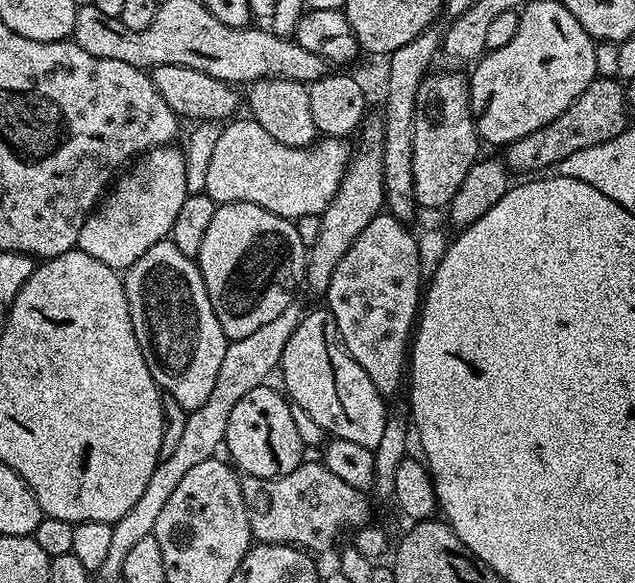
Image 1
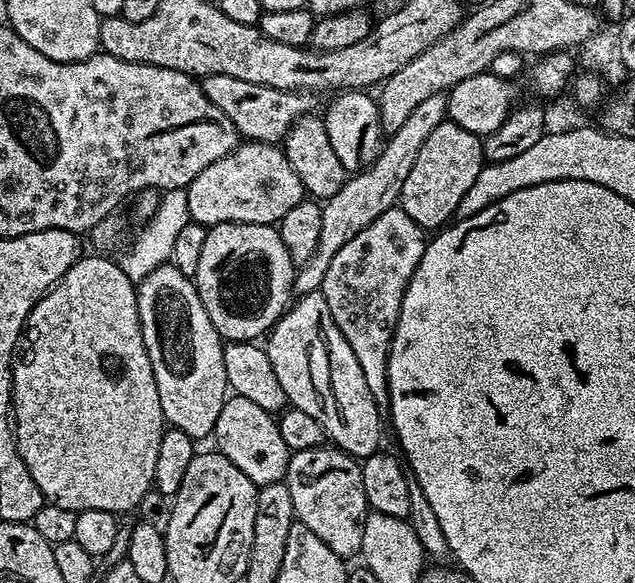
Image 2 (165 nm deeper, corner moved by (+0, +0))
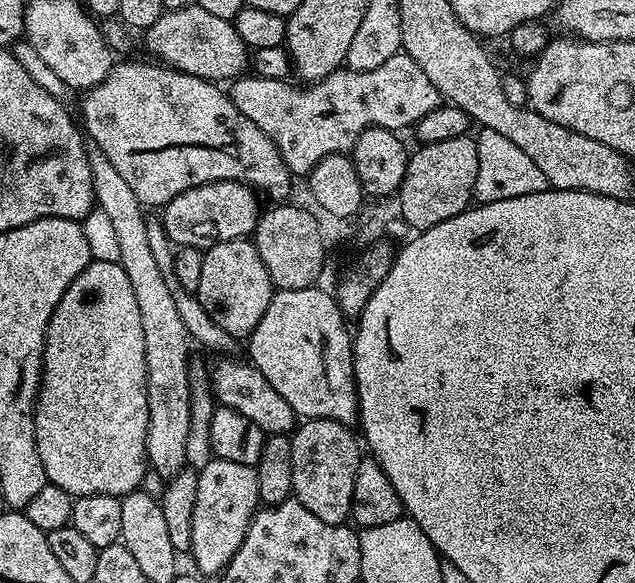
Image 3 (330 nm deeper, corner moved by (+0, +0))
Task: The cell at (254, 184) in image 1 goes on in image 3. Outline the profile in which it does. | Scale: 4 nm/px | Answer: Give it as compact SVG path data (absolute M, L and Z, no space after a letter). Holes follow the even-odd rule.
M229 180L194 186L163 205L166 234L176 246L201 250L213 248L218 242L251 237L262 211L262 204L256 199L257 193L248 185Z

